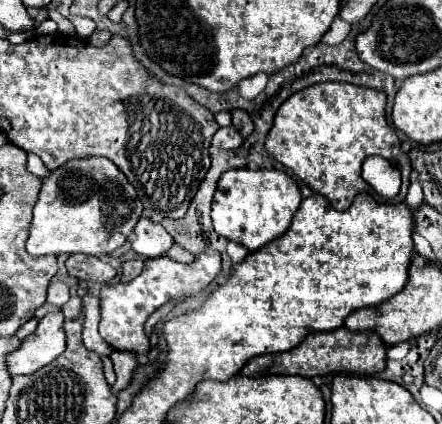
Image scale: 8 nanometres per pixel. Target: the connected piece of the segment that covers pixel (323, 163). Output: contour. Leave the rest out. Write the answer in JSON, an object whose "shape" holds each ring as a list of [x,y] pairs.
{"shape":[[[317,83],[305,87],[279,107],[265,149],[315,193],[327,197],[337,211],[349,209],[355,195],[365,191],[365,183],[359,183],[363,161],[371,155],[381,155],[401,173],[399,201],[403,201],[409,187],[411,161],[401,151],[395,129],[385,119],[385,101],[383,91],[351,83]]]}

